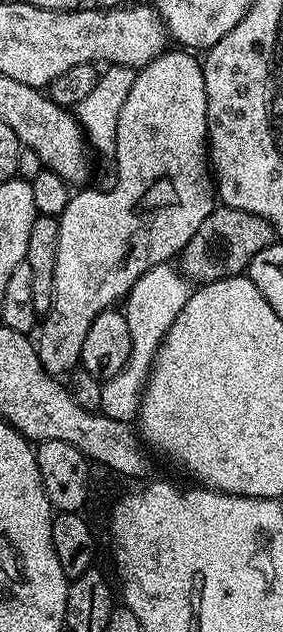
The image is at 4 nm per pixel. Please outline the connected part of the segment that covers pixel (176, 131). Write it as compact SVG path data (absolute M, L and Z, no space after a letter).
M170 48L153 58L146 66L135 73L132 92L128 92L128 100L124 100L124 108L120 108L120 116L116 124L116 144L112 147L112 154L118 161L118 179L111 190L86 190L83 194L75 193L70 199L68 208L58 218L60 228L60 248L56 252L56 276L54 277L54 304L50 311L41 319L40 329L37 331L36 345L38 355L49 374L66 376L81 363L84 336L88 336L88 328L92 328L92 320L100 316L100 312L117 307L126 295L140 280L144 272L153 266L161 266L171 261L170 257L181 255L182 249L196 236L196 228L208 220L216 205L216 187L212 181L212 167L208 161L208 139L206 136L206 93L204 92L204 76L202 62L194 59L193 53L182 48Z

